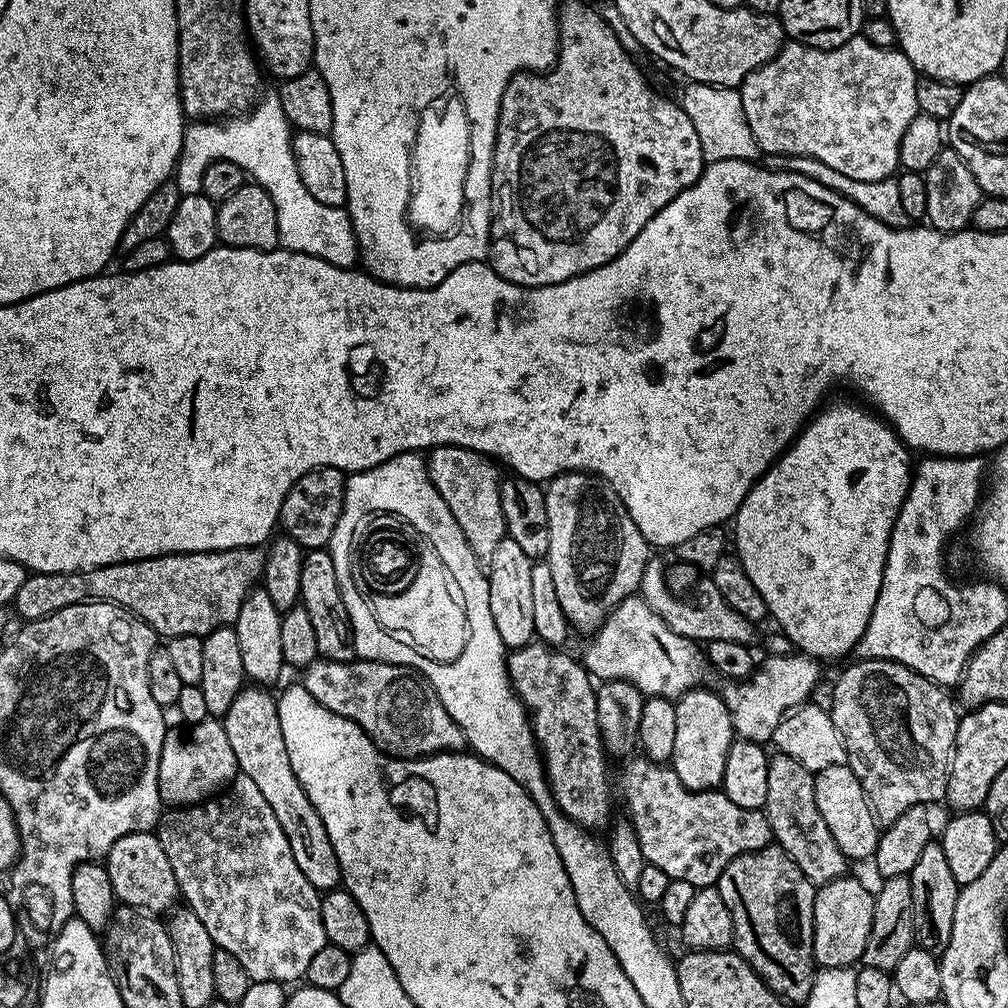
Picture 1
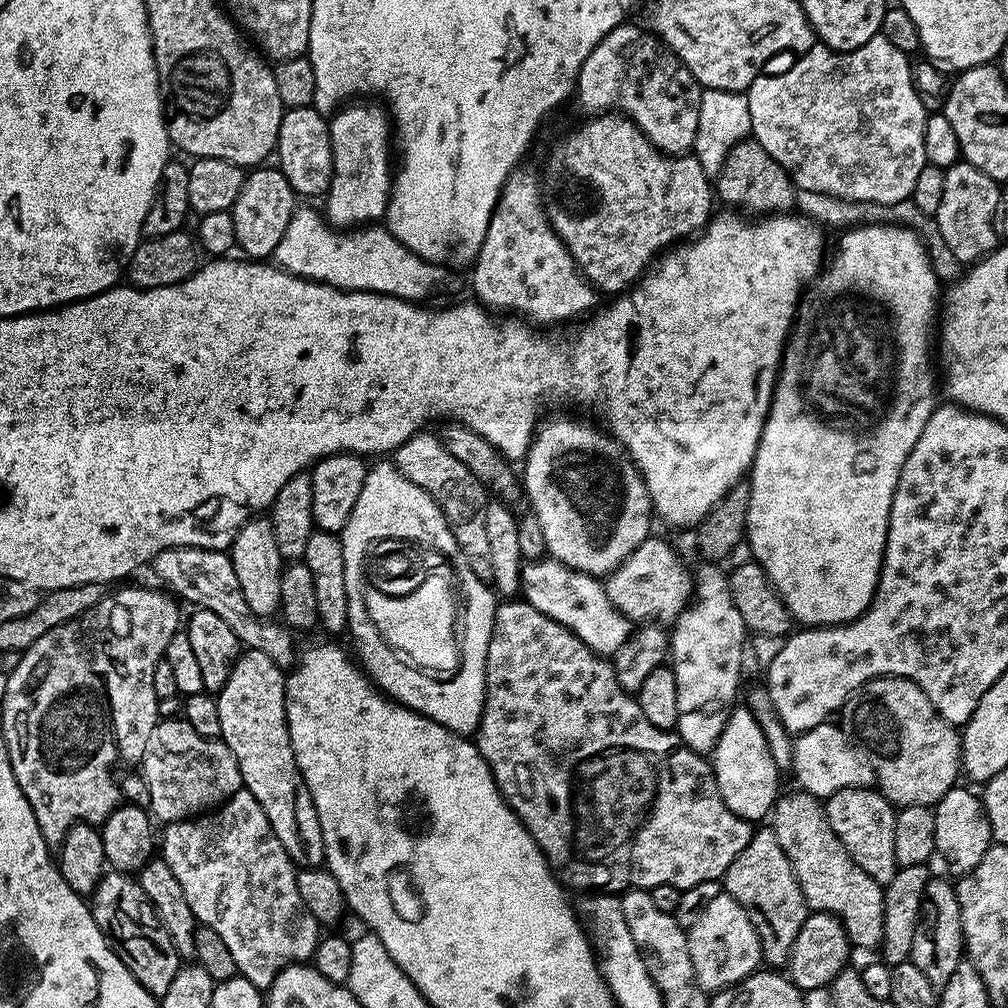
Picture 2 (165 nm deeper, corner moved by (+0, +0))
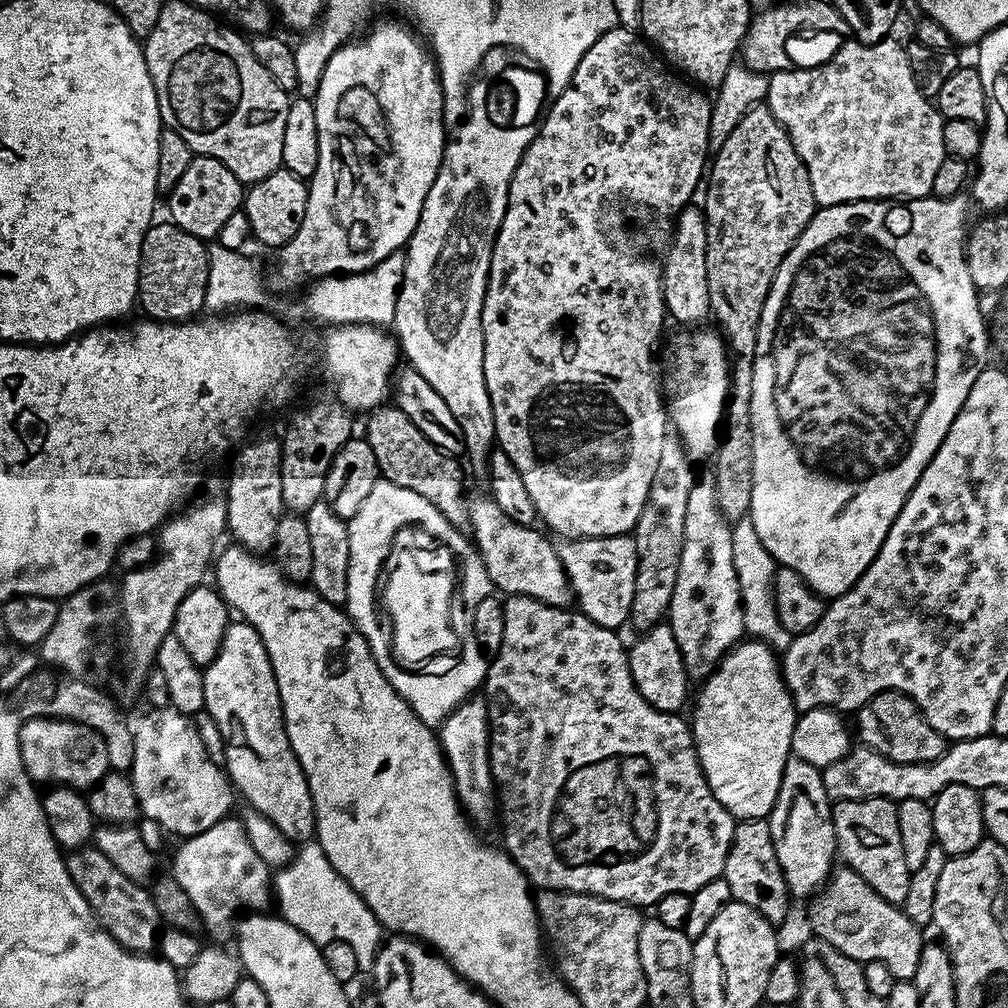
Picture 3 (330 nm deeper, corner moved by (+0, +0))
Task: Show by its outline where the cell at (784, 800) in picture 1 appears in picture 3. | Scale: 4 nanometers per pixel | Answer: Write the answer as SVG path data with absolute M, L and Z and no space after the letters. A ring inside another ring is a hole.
M840 866L829 876L827 884L811 897L808 920L819 939L830 942L834 950L866 965L872 960L882 962L898 982L916 979L918 958L926 943L920 937L921 925L906 918L903 907L886 902L864 879L847 866Z

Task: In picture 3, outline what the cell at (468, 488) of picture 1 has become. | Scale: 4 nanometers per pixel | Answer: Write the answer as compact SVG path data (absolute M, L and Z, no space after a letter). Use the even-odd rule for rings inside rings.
M373 408L367 413L366 420L366 439L370 442L370 450L374 450L374 458L378 458L381 477L394 482L394 486L406 486L406 490L422 494L422 498L428 499L433 506L438 506L438 510L442 510L442 514L446 514L455 528L463 529L468 523L468 501L464 492L464 472L459 464L461 461L434 446L426 434L422 434L422 430L418 430L418 426L402 414L400 408Z

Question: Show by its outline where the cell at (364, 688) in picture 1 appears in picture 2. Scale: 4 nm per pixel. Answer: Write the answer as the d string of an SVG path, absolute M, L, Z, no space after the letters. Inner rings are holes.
M171 548L159 552L150 561L150 568L153 568L157 578L164 582L163 587L185 605L188 603L196 608L214 610L214 614L218 614L218 618L223 618L230 625L230 630L234 630L245 649L266 654L266 658L270 658L270 662L274 662L281 670L291 669L297 663L297 637L292 629L283 623L254 614L254 610L246 606L242 585L234 574L232 558L227 551L219 552L209 548Z

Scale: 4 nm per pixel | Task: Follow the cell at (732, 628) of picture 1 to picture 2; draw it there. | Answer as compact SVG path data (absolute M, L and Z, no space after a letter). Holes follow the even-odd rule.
M656 534L649 535L603 581L610 602L633 622L675 622L694 595L694 576L680 556Z

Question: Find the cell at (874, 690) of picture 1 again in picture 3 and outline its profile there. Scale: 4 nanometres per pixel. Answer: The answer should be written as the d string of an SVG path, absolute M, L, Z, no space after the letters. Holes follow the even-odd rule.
M879 692L858 710L860 736L867 747L878 754L903 764L925 764L937 760L946 747L946 738L920 713L920 707L900 692Z

